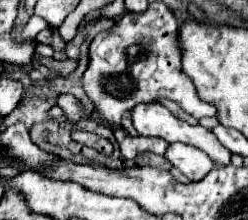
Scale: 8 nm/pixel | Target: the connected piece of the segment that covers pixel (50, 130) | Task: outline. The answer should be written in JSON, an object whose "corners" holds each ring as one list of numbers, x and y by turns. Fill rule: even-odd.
{"corners":[[47,119,47,121,41,121,41,123,33,123,33,125,31,125,31,129,29,129,29,135,31,135,31,141,33,141,39,149,43,149,43,151,47,151,47,153,53,153,53,155,57,155,57,157,61,157,61,159,73,161,73,163,107,165,107,167,115,167,115,169,139,167,139,165,149,165,149,167,171,169,171,163,169,163,165,157,161,157,161,155,153,155,153,153,147,153,147,155,137,155,133,161,127,161,127,159,121,155,121,151,117,149,117,141,115,141,115,135,113,135,113,131,111,131,111,129,101,127,101,125,97,125,95,121,91,121,91,119,87,119,85,123,81,123,81,125,83,125,83,129,91,131,91,133,97,133,97,135,101,135,101,137,105,137,105,139,109,139,109,141,113,143,113,147,115,147,115,149,113,149,113,153,111,153,111,155,103,155,103,153,99,153,99,151,95,151,95,149,89,149,89,147,85,147,85,145,75,143,75,141,71,139,71,131,73,131,77,125,69,123,67,119,63,119,63,121,57,121,57,119],[85,123,87,123,87,127,85,127]]}

